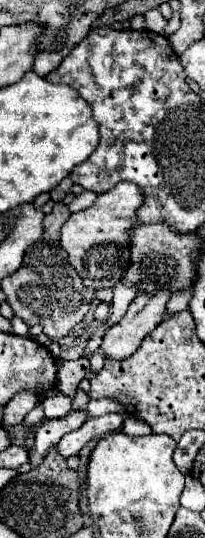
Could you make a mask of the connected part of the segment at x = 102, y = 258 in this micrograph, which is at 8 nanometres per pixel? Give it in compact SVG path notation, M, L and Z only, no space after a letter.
M119 182L115 188L99 194L91 208L71 214L71 218L65 222L65 226L61 230L61 246L67 250L69 262L79 272L85 286L91 286L97 290L113 288L123 278L123 272L127 272L127 262L131 256L131 228L135 228L139 222L137 208L141 204L143 204L143 192L131 182Z

